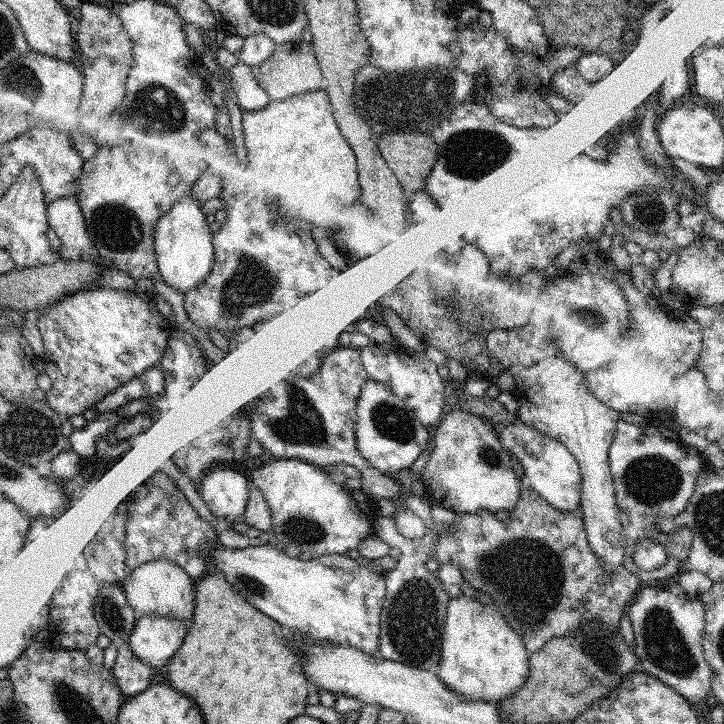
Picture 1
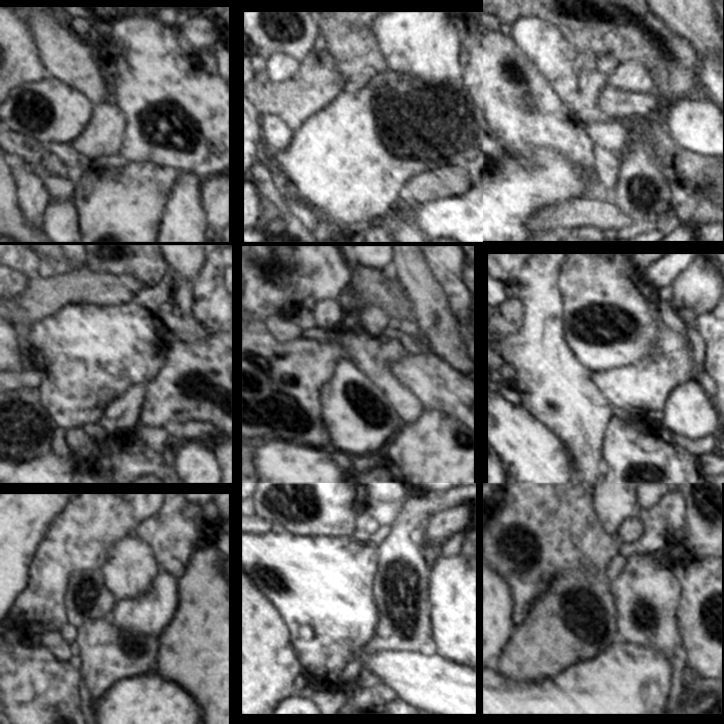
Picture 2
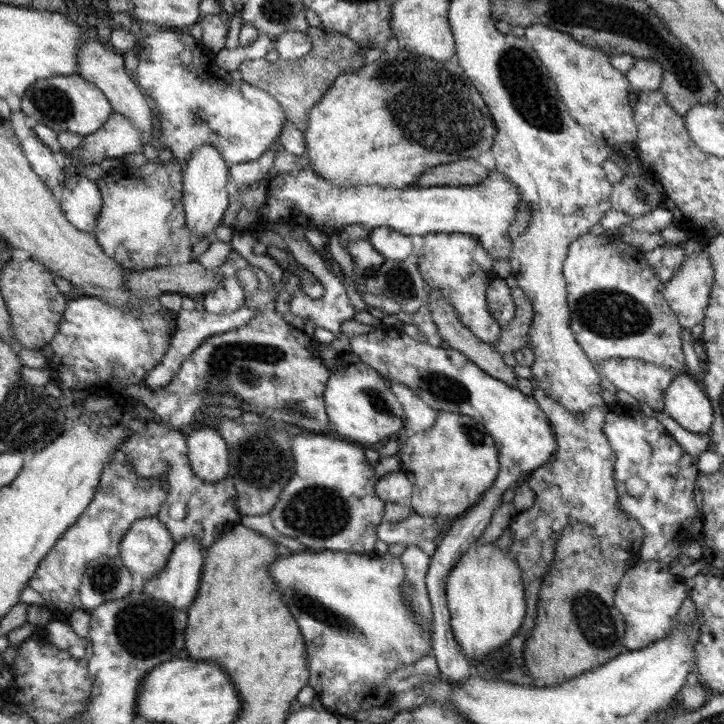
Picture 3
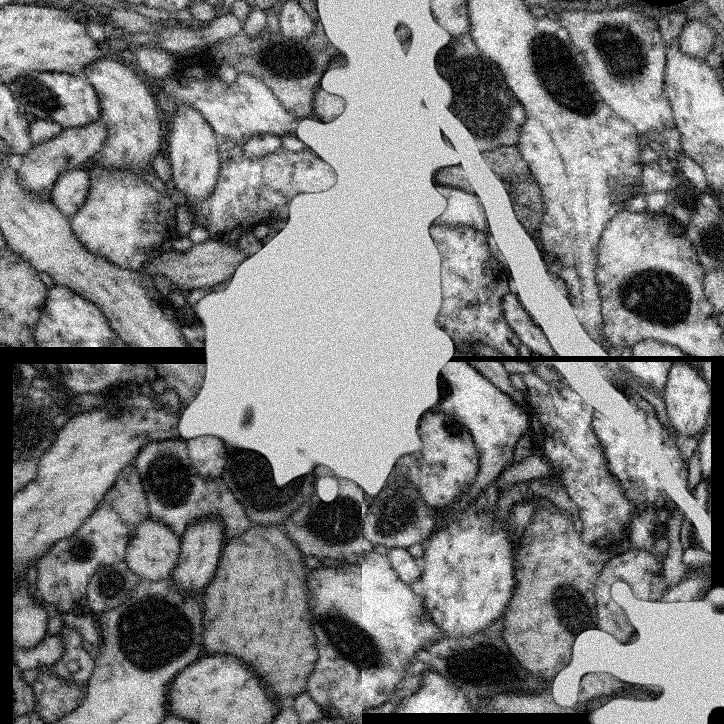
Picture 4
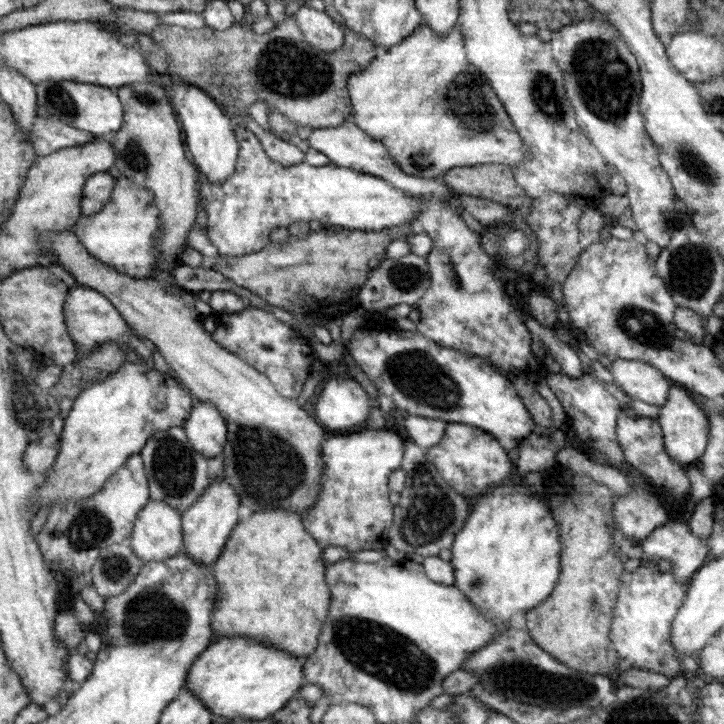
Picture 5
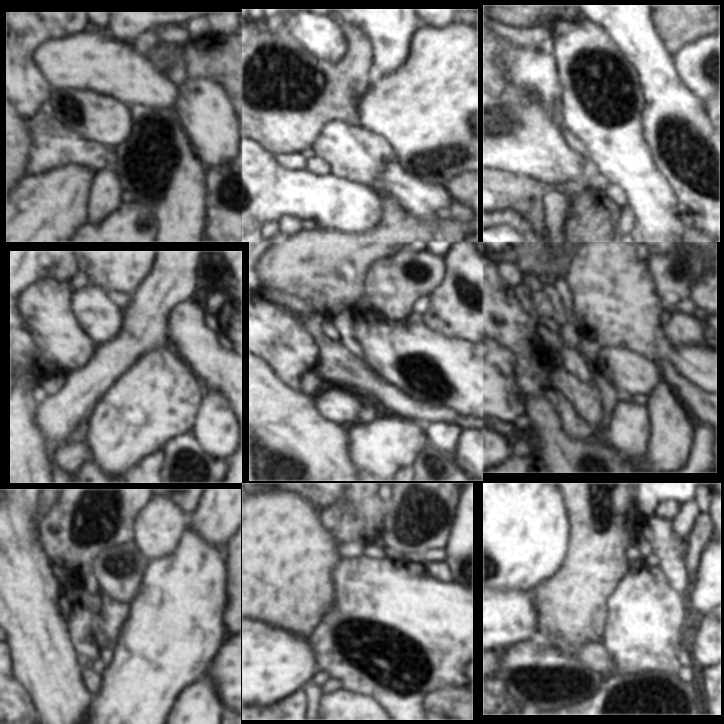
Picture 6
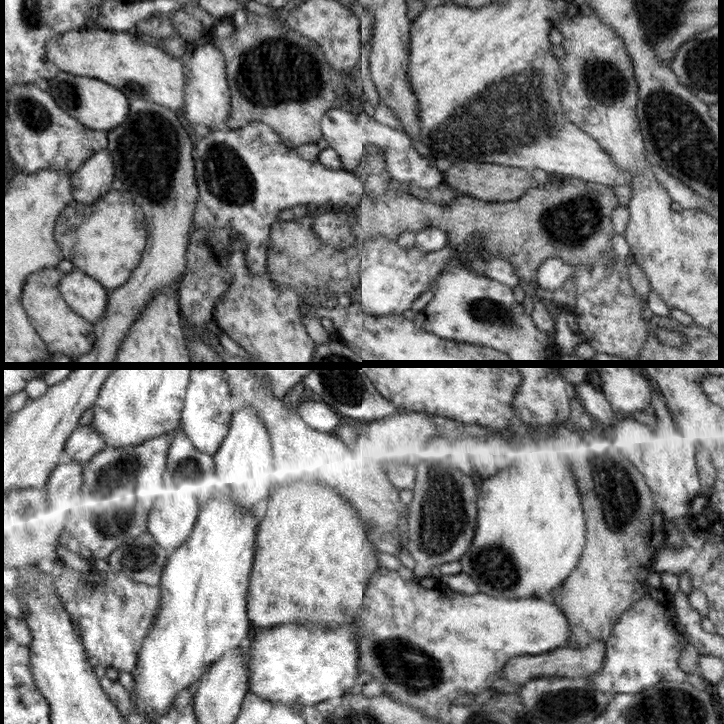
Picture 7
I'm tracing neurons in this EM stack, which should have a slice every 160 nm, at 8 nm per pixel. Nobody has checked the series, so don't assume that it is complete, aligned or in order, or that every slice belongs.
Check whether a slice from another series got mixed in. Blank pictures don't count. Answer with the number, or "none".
none

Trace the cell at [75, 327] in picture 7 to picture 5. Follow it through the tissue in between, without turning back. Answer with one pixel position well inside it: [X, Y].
[31, 303]

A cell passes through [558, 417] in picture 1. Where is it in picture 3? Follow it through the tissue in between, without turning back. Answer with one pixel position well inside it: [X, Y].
[558, 166]

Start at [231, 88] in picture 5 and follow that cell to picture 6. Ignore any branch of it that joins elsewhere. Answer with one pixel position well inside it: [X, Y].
[275, 91]

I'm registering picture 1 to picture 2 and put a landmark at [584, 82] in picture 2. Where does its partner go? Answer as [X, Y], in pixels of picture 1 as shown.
[568, 67]

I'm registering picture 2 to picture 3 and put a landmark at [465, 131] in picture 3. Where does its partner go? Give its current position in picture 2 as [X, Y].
[467, 143]

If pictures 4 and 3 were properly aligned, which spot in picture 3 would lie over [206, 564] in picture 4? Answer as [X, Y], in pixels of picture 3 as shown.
[203, 555]

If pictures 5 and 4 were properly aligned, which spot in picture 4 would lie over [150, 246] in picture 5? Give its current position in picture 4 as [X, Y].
[131, 238]

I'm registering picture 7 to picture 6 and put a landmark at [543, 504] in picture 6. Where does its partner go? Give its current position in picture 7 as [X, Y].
[551, 518]

